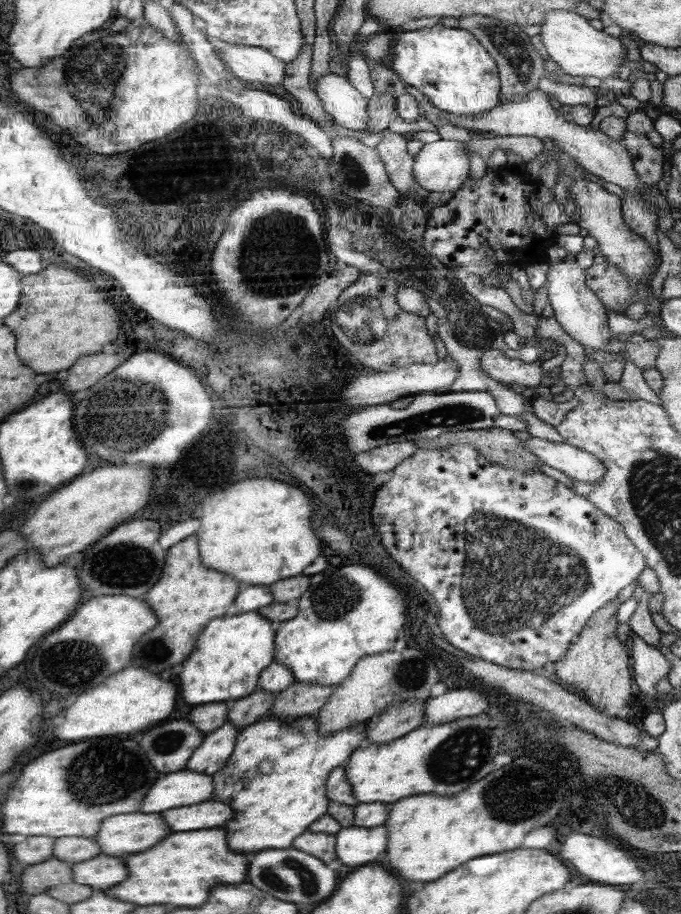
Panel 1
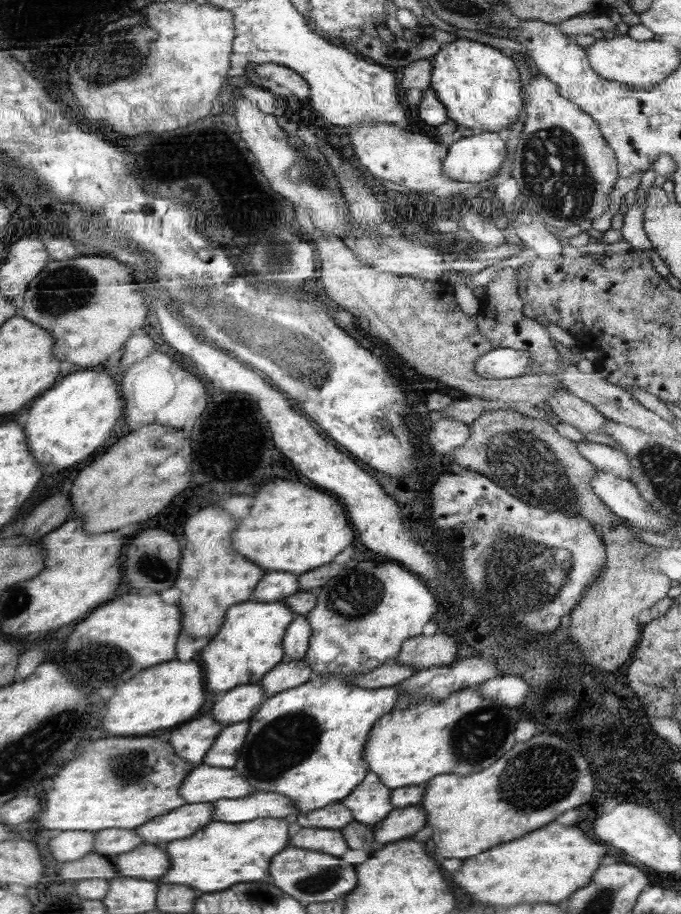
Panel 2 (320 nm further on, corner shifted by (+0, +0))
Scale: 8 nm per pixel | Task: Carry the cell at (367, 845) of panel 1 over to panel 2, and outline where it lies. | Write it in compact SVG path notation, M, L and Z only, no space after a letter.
M420 805L395 808L380 826L372 826L376 842L393 843L407 839L424 828L427 812Z

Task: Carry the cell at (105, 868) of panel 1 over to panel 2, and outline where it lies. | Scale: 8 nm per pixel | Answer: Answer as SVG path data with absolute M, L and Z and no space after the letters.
M142 844L136 850L116 856L116 866L122 876L158 880L170 868L168 852L156 844Z

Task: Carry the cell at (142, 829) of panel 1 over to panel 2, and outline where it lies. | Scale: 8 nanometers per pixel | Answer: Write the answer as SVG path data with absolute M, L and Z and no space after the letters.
M208 802L186 804L180 810L154 818L140 826L140 836L150 844L168 844L170 840L190 838L196 830L206 826L214 816L214 806Z

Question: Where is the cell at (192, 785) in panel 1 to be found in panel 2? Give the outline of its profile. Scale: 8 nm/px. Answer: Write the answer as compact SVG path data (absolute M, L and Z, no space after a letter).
M198 766L184 782L184 798L192 802L214 802L220 798L244 798L254 792L254 786L232 768Z

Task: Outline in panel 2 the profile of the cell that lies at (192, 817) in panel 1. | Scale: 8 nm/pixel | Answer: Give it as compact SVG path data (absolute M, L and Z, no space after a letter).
M256 792L248 798L214 802L216 820L220 822L250 822L256 818L288 818L296 812L292 802L282 794Z

